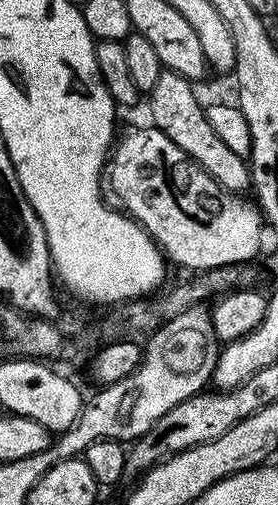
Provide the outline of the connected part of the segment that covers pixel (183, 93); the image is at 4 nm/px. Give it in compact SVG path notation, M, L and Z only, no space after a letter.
M166 69L161 73L157 85L149 92L151 99L151 119L150 122L173 145L179 149L184 149L195 161L218 181L224 190L232 193L243 193L250 188L250 166L246 158L239 155L217 137L213 131L213 125L209 125L207 112L204 104L199 104L199 95L195 92L196 84L192 80L181 77L177 73Z

